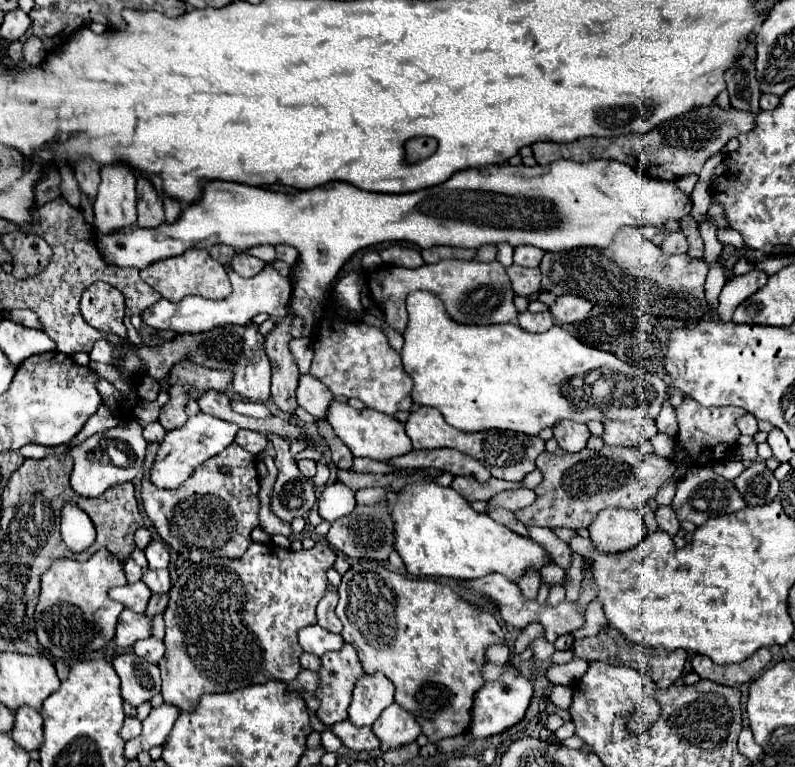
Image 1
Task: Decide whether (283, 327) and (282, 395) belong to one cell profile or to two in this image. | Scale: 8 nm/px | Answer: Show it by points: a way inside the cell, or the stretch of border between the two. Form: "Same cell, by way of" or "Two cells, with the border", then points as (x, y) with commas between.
Same cell, by way of (285, 361)

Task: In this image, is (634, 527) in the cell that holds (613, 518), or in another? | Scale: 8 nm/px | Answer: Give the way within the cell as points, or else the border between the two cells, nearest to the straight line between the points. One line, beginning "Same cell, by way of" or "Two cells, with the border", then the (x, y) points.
Same cell, by way of (625, 522)

